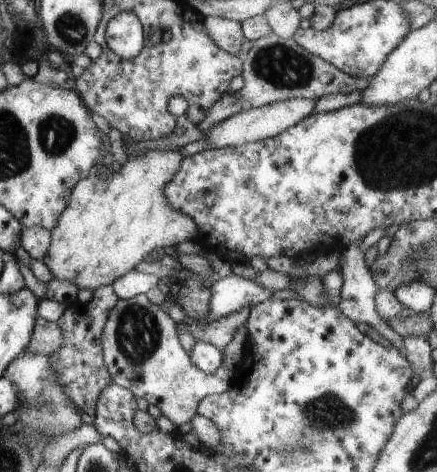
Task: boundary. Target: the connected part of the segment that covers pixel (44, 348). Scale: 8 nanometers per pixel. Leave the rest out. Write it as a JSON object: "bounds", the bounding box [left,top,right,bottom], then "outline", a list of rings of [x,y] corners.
{"bounds":[25,317,63,356],"outline":[[[36,317],[31,341],[25,352],[52,356],[63,345],[63,334],[57,323]]]}

